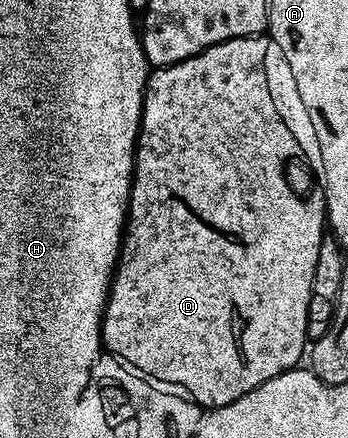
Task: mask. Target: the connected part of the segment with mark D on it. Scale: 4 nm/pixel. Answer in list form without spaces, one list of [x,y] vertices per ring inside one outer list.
[[[260,34],[260,35],[244,35],[244,36],[243,36],[243,37],[239,37],[239,38],[238,38],[238,39],[225,39],[225,40],[224,40],[224,41],[222,41],[222,42],[221,42],[221,43],[216,43],[216,44],[215,44],[215,45],[211,45],[211,46],[210,46],[210,47],[209,47],[209,48],[208,48],[208,49],[207,49],[207,50],[206,50],[206,51],[201,51],[201,52],[199,52],[199,53],[198,53],[198,55],[193,55],[193,56],[192,56],[192,57],[190,57],[190,59],[184,59],[184,60],[183,60],[183,62],[182,62],[182,63],[172,63],[172,64],[171,64],[171,66],[170,66],[170,67],[158,67],[158,68],[156,68],[156,69],[153,69],[153,70],[150,70],[150,73],[149,73],[149,80],[147,80],[147,82],[146,82],[146,83],[145,83],[145,100],[144,100],[144,101],[143,101],[143,109],[142,109],[142,110],[141,110],[141,131],[140,131],[140,132],[139,132],[139,134],[138,134],[138,135],[137,135],[137,150],[136,150],[136,151],[134,151],[134,152],[133,152],[133,183],[132,183],[132,185],[131,185],[131,186],[130,186],[130,187],[129,187],[129,210],[128,210],[128,212],[127,212],[127,214],[126,214],[126,216],[125,216],[125,226],[124,226],[124,228],[123,228],[123,238],[122,238],[122,240],[121,240],[121,249],[120,249],[120,252],[119,252],[119,254],[118,254],[118,256],[117,256],[117,268],[116,268],[116,269],[115,269],[115,270],[114,270],[114,271],[113,271],[113,282],[112,282],[112,283],[110,283],[110,285],[109,285],[109,299],[108,299],[108,300],[107,300],[107,301],[106,301],[106,302],[105,302],[105,313],[104,313],[104,315],[102,315],[102,317],[101,317],[101,342],[102,342],[102,344],[103,344],[103,347],[104,347],[104,350],[105,350],[105,351],[106,351],[106,352],[108,352],[108,354],[110,354],[110,355],[112,355],[112,356],[114,356],[114,357],[116,357],[116,358],[118,358],[118,359],[120,359],[120,360],[121,360],[121,362],[122,362],[122,363],[128,363],[128,364],[129,364],[129,366],[131,366],[131,367],[134,367],[134,368],[135,368],[135,370],[137,370],[137,371],[139,371],[139,372],[140,372],[140,371],[142,371],[142,370],[143,370],[143,369],[152,369],[152,370],[153,370],[153,373],[154,373],[154,374],[156,374],[156,375],[161,375],[161,376],[163,376],[163,377],[171,377],[171,378],[172,378],[172,379],[173,379],[173,386],[174,386],[174,388],[177,388],[177,389],[180,389],[180,390],[181,390],[181,391],[182,391],[182,392],[184,392],[184,394],[186,394],[186,395],[188,395],[188,396],[189,396],[189,398],[190,398],[190,399],[192,399],[192,400],[193,400],[193,402],[194,402],[194,403],[200,403],[200,404],[202,404],[202,405],[208,405],[208,403],[213,403],[213,404],[209,404],[209,405],[220,405],[220,406],[222,406],[222,407],[226,407],[226,406],[227,406],[227,405],[231,405],[231,401],[239,401],[239,397],[243,397],[243,396],[244,396],[244,395],[246,395],[246,394],[247,394],[247,393],[251,393],[251,392],[252,392],[252,391],[253,391],[253,390],[255,390],[255,389],[256,389],[256,387],[258,387],[258,386],[259,386],[259,385],[263,385],[263,384],[264,384],[264,383],[266,383],[266,382],[267,382],[267,381],[271,381],[271,377],[279,377],[279,376],[280,376],[280,375],[282,375],[282,374],[283,374],[283,373],[284,373],[284,372],[285,372],[285,371],[291,371],[291,370],[294,370],[294,368],[296,368],[296,367],[297,367],[297,366],[298,366],[298,364],[300,364],[300,363],[297,363],[297,362],[299,362],[299,361],[300,361],[300,359],[301,359],[301,362],[302,362],[302,359],[303,359],[303,356],[304,356],[304,355],[305,355],[305,354],[306,354],[306,351],[307,351],[307,325],[308,325],[308,324],[309,324],[309,321],[310,321],[310,318],[311,318],[311,312],[309,312],[309,303],[310,303],[310,304],[312,304],[312,303],[313,303],[313,302],[314,302],[314,298],[313,298],[313,278],[314,278],[314,277],[315,277],[315,261],[319,261],[319,245],[320,245],[320,244],[321,244],[321,240],[322,240],[322,239],[324,239],[324,238],[326,238],[326,235],[327,235],[327,220],[326,220],[326,217],[325,217],[325,170],[324,170],[324,169],[323,169],[323,157],[322,157],[322,156],[321,156],[321,153],[320,153],[320,151],[319,151],[319,137],[317,137],[317,136],[316,136],[316,135],[315,135],[315,129],[314,129],[314,128],[313,128],[313,126],[312,126],[312,125],[311,125],[311,117],[310,117],[310,116],[309,116],[309,115],[308,115],[308,111],[307,111],[307,109],[306,109],[306,108],[305,108],[305,107],[302,107],[302,106],[300,106],[300,105],[294,105],[294,107],[293,107],[293,108],[291,108],[291,109],[290,109],[290,111],[284,111],[284,109],[283,109],[283,108],[281,108],[281,107],[277,107],[277,103],[276,103],[276,101],[275,101],[275,100],[273,100],[273,91],[272,91],[272,89],[271,89],[271,88],[269,88],[269,71],[268,71],[268,69],[267,69],[267,68],[265,68],[265,62],[267,62],[267,61],[268,61],[268,59],[269,59],[269,47],[270,47],[270,51],[271,51],[271,43],[270,43],[270,40],[269,40],[269,39],[268,39],[268,38],[266,38],[266,36],[265,36],[265,35],[264,35],[264,34]]]

